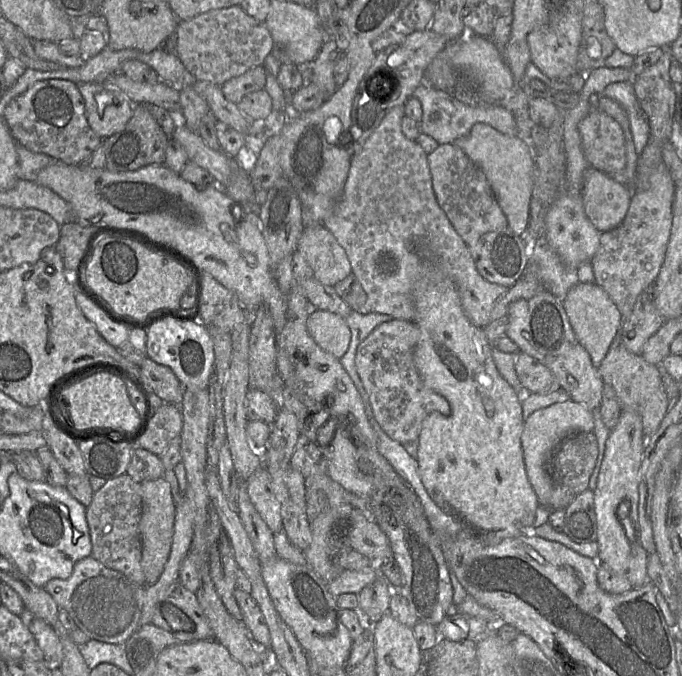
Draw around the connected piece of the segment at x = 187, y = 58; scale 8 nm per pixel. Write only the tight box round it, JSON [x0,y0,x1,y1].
[175,5,274,87]

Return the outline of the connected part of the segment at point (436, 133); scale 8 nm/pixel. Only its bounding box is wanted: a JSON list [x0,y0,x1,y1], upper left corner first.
[412,82,518,145]

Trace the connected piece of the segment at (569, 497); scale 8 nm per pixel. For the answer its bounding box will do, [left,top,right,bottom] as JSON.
[521,400,594,510]

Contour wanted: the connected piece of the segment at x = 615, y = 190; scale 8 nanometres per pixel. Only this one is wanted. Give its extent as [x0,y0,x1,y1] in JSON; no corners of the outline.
[581,167,631,233]

